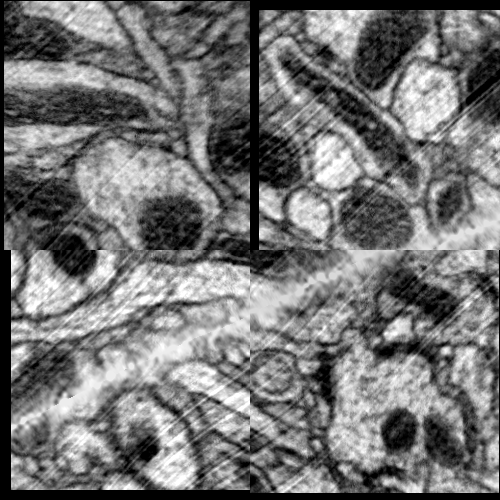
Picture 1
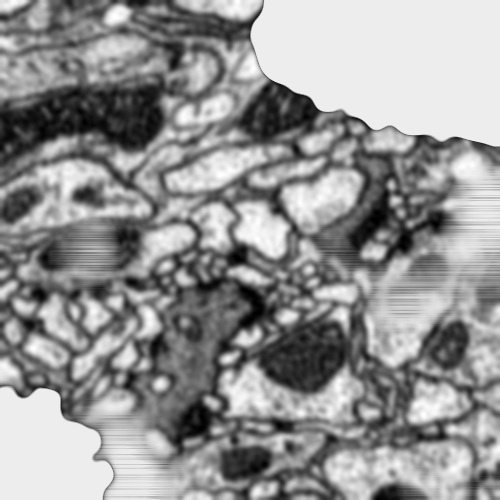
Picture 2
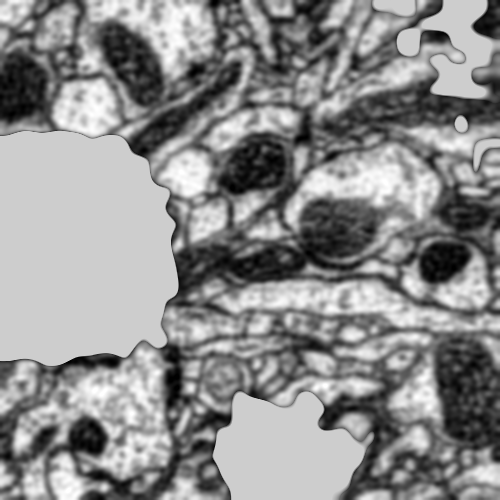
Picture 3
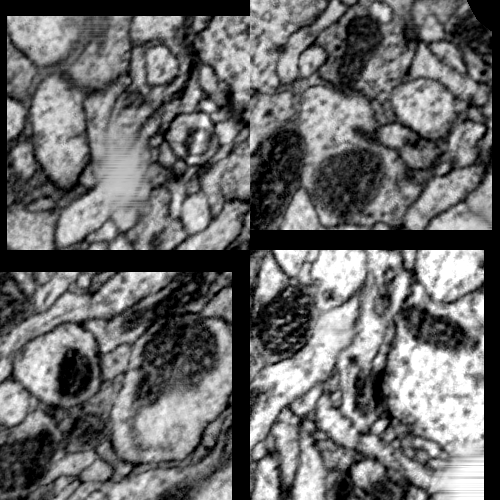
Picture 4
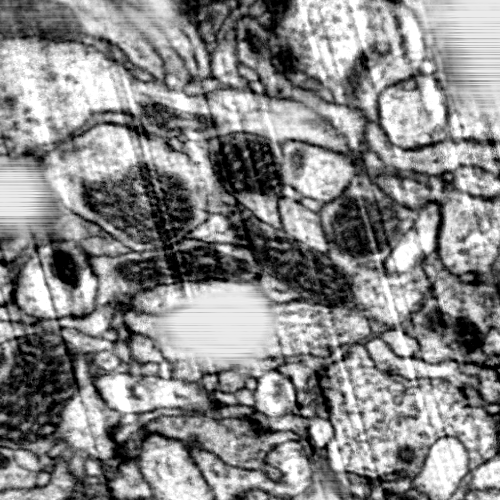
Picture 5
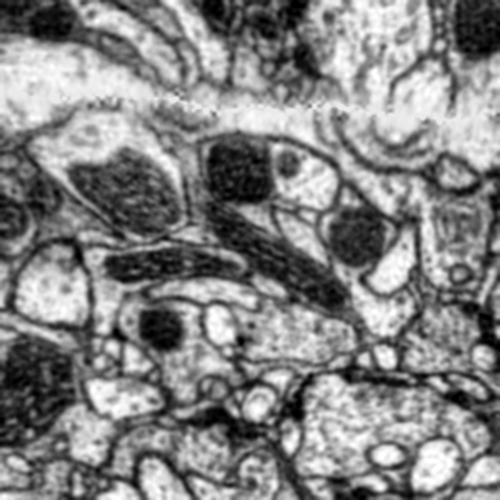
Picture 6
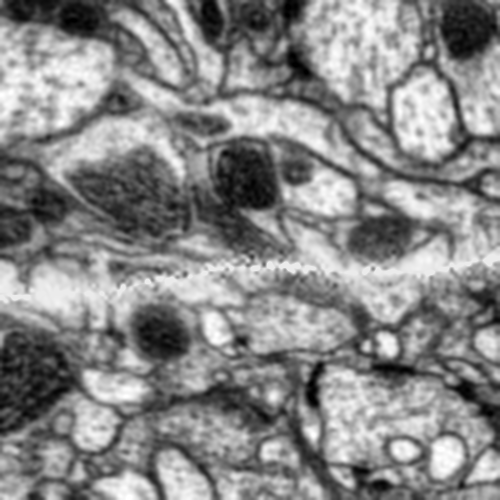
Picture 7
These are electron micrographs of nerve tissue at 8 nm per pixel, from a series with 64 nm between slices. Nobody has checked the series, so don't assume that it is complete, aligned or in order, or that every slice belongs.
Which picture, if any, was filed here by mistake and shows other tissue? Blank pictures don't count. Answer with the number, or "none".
2

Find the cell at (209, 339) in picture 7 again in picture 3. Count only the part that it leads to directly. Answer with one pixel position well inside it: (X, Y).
(260, 326)

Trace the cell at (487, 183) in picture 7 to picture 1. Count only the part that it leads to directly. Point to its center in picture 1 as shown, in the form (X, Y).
(486, 201)

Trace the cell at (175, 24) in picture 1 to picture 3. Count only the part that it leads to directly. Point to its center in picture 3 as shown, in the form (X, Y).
(297, 33)

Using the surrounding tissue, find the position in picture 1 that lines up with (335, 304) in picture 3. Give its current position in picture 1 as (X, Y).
(181, 290)

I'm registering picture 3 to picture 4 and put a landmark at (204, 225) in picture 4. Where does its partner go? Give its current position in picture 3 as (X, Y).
(267, 309)

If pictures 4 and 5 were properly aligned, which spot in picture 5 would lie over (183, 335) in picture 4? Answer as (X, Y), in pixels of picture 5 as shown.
(172, 228)

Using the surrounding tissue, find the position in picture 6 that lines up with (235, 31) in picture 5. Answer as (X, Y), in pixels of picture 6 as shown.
(254, 26)

